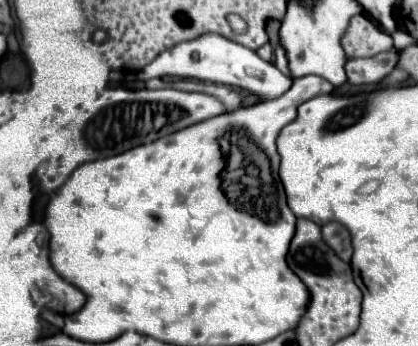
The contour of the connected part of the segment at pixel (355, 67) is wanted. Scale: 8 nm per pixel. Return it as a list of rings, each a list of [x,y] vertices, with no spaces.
[[[391,49],[385,53],[379,53],[371,59],[347,59],[345,71],[351,85],[367,85],[377,83],[385,75],[389,75],[399,61],[399,51]]]

